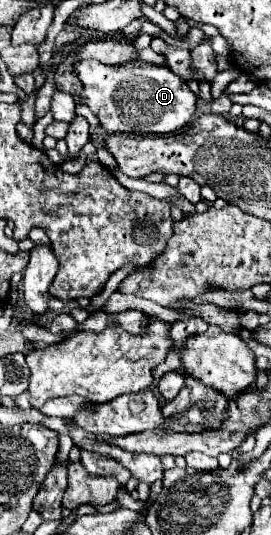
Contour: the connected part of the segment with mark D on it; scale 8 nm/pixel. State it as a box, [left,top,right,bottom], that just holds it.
[74,60,196,134]

